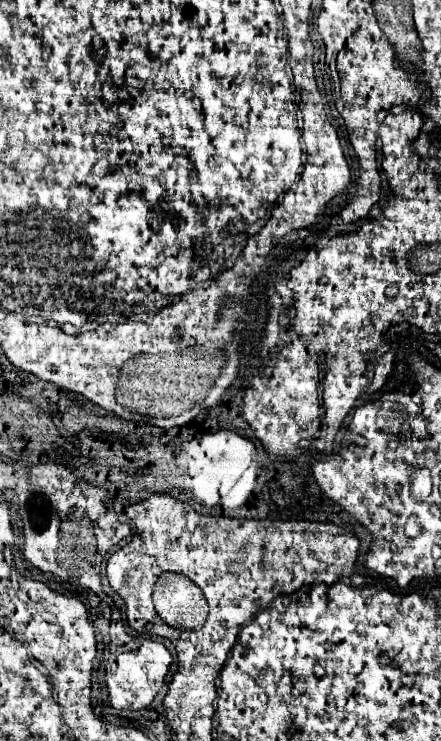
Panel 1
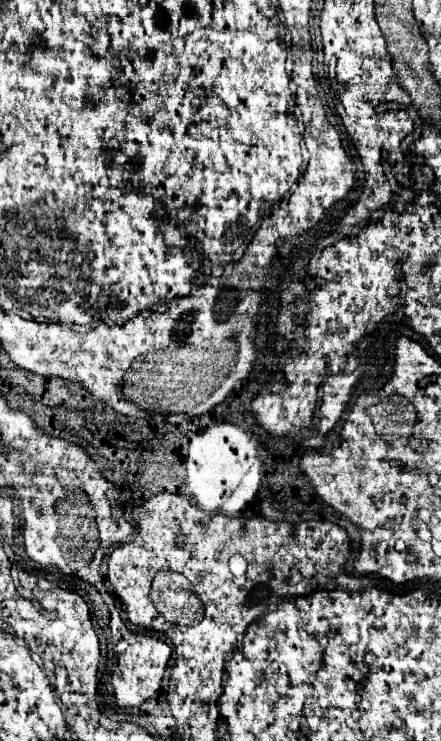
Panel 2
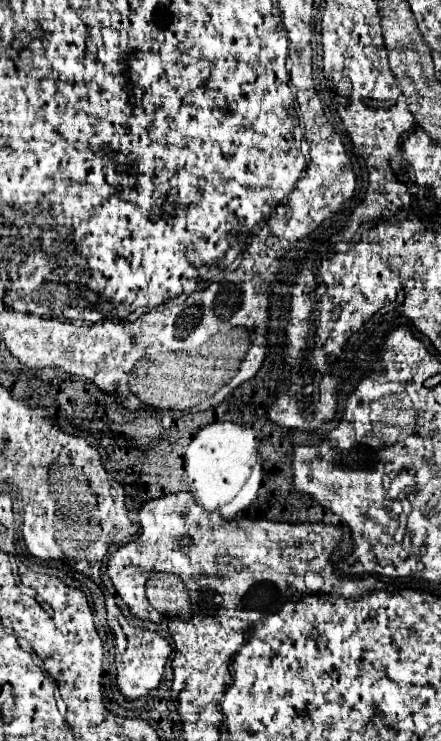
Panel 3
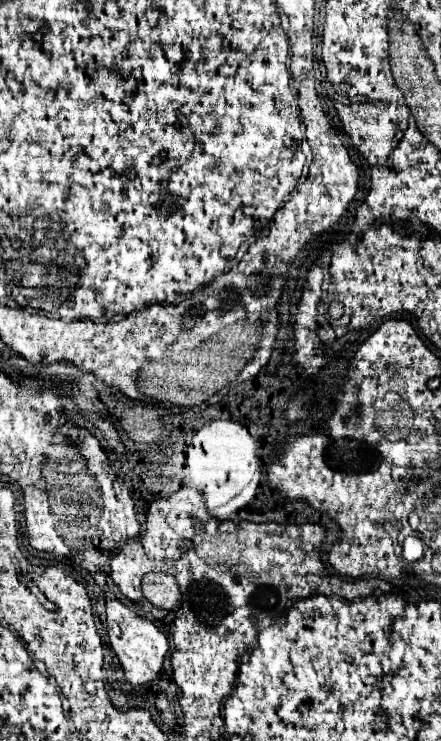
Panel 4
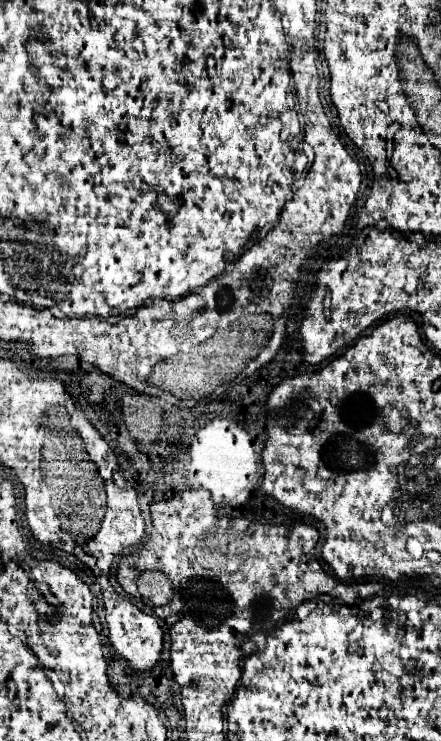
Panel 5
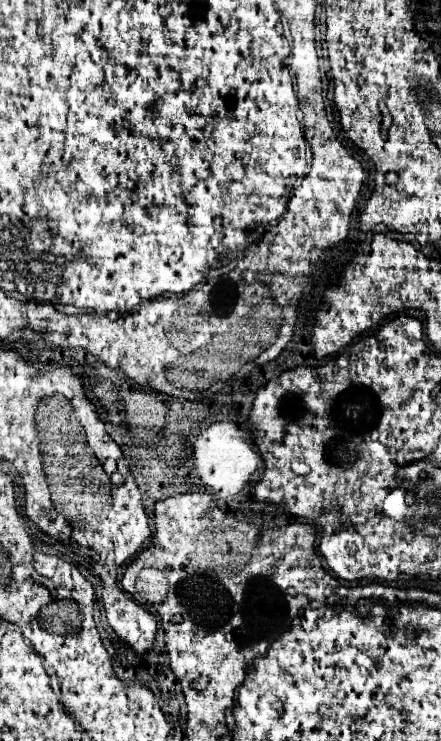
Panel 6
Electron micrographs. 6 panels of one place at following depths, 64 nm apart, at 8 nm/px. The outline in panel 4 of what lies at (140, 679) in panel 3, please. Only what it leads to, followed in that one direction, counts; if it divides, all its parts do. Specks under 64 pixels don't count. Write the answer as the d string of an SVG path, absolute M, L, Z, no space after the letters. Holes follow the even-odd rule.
M105 586L104 593L108 638L112 642L112 650L116 652L116 656L120 660L120 666L124 670L124 678L130 684L130 692L136 692L160 676L164 656L168 654L168 640L150 620L138 618L128 606L124 606L112 592L108 591L107 586Z

